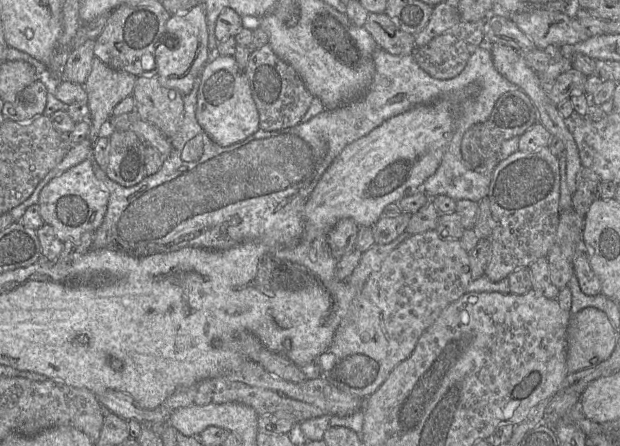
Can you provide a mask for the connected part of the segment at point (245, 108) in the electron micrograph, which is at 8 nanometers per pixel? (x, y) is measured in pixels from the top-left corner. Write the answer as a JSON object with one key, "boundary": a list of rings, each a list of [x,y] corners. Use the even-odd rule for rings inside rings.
{"boundary":[[[215,54],[215,58],[204,65],[197,92],[195,115],[207,135],[222,147],[243,141],[259,129],[259,113],[248,80],[233,56]]]}

